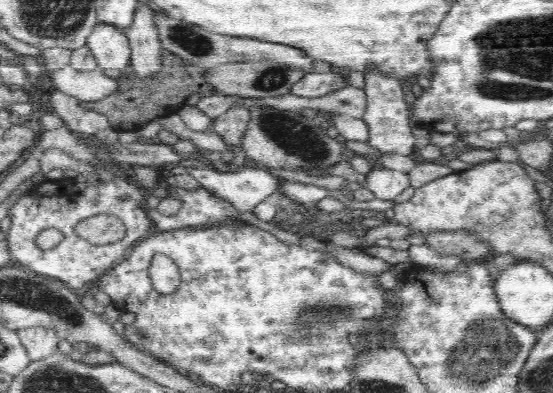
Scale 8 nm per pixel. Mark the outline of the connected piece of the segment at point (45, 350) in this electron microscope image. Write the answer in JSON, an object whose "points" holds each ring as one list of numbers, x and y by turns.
{"points":[[44,326,20,328,17,334,31,361,46,359,58,352,59,337,54,328]]}

